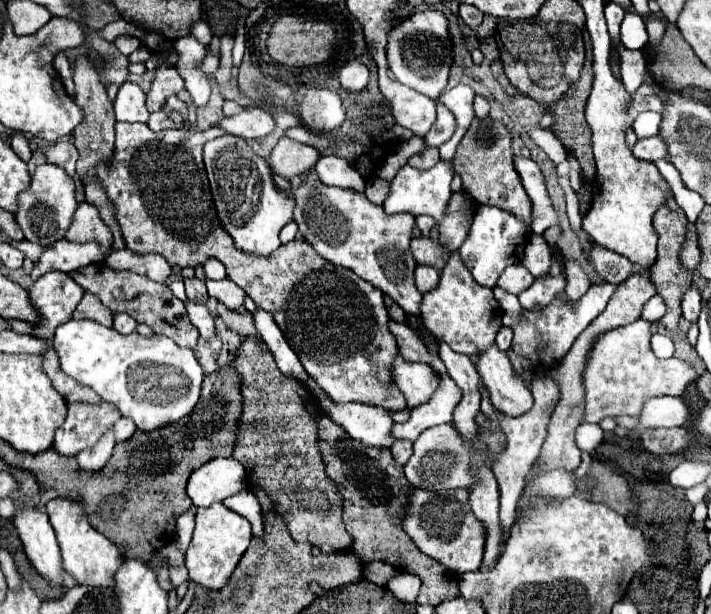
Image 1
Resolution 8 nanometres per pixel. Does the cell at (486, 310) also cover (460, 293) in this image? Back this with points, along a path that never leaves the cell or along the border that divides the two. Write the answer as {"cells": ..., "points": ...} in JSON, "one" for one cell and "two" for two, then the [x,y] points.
{"cells":"one","points":[[469,296]]}

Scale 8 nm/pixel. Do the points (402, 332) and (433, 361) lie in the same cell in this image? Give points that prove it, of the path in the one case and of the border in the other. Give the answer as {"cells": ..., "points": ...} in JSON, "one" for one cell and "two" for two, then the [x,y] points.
{"cells":"one","points":[[419,346]]}

